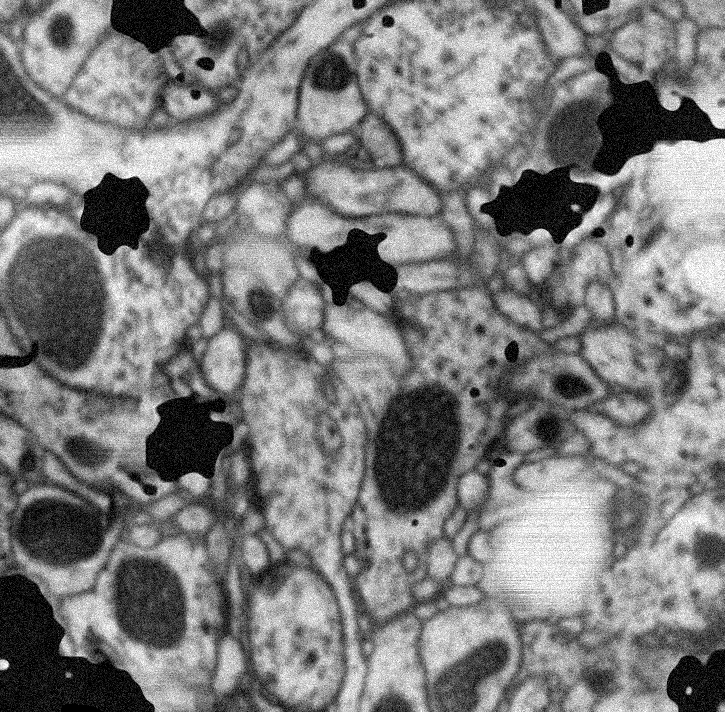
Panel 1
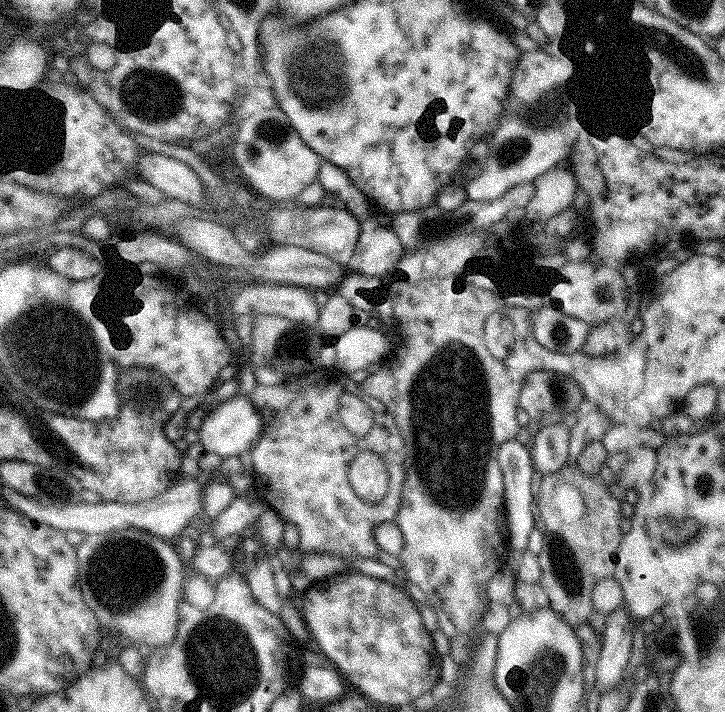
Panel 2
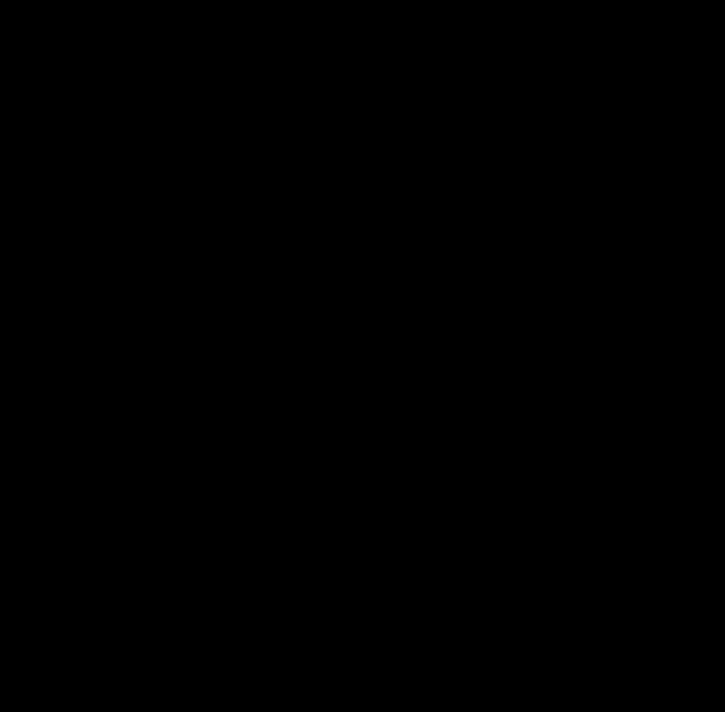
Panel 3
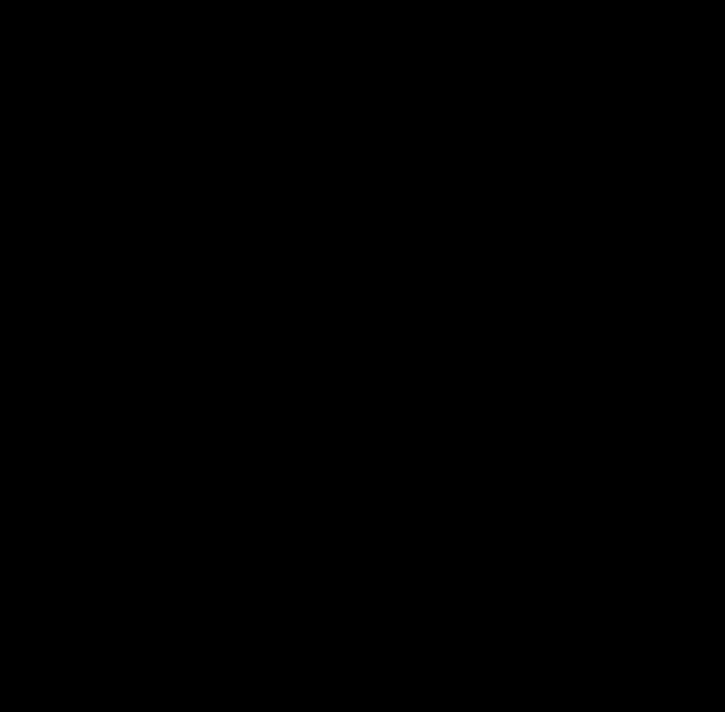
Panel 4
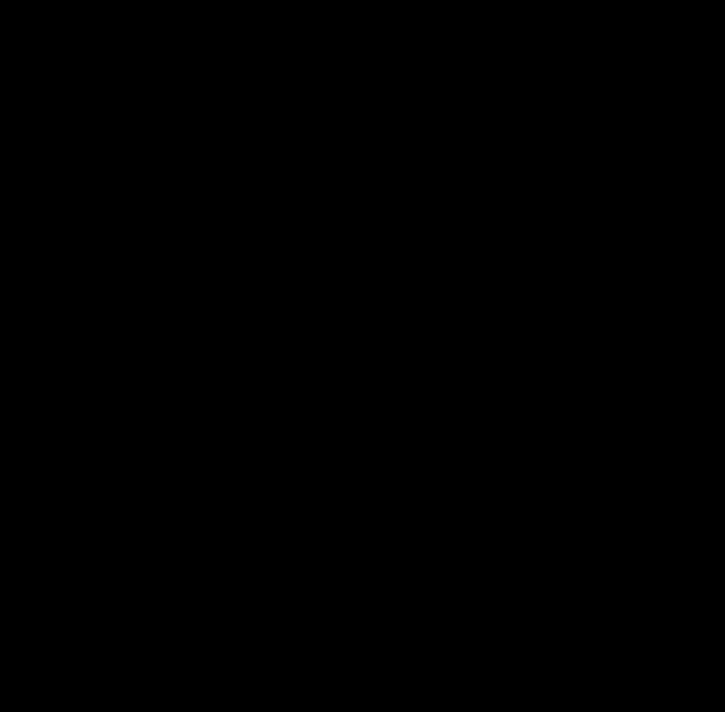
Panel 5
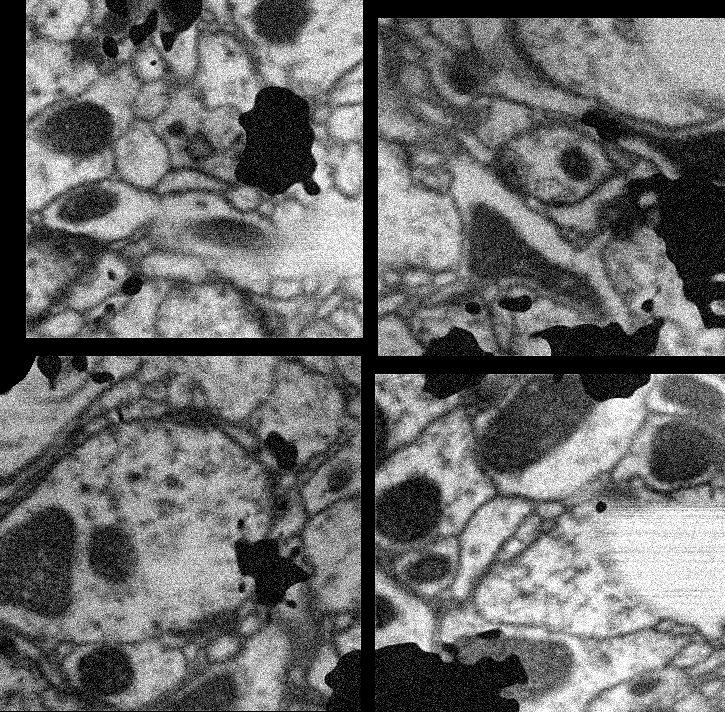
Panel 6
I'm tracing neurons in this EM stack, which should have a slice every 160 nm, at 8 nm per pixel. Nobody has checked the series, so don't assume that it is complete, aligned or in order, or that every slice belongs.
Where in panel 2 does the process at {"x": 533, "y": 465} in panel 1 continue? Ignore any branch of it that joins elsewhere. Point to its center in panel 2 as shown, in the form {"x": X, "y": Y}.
{"x": 551, "y": 448}

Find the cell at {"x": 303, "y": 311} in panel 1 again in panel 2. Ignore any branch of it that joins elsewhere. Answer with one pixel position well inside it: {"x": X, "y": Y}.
{"x": 335, "y": 318}

